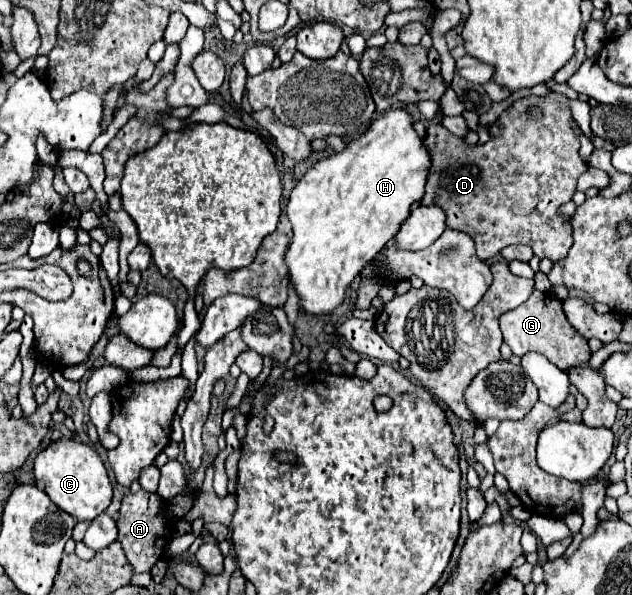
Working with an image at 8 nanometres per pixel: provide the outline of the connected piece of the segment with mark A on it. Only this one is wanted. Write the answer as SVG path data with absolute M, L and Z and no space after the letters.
M138 491L130 493L122 499L120 507L120 517L118 517L118 541L124 547L124 553L134 567L134 573L144 573L150 571L152 565L164 557L164 549L168 543L168 529L160 525L160 521L166 521L166 501L158 493L148 493L148 491Z

